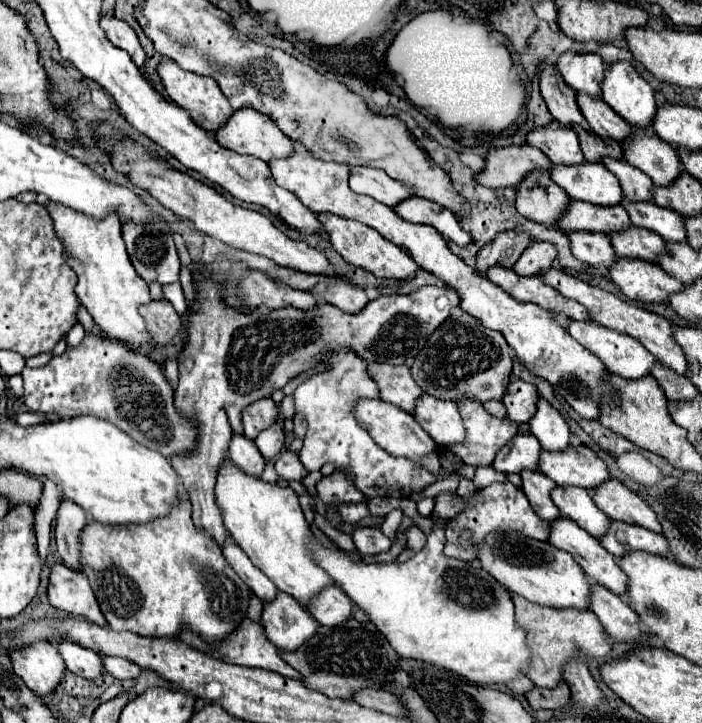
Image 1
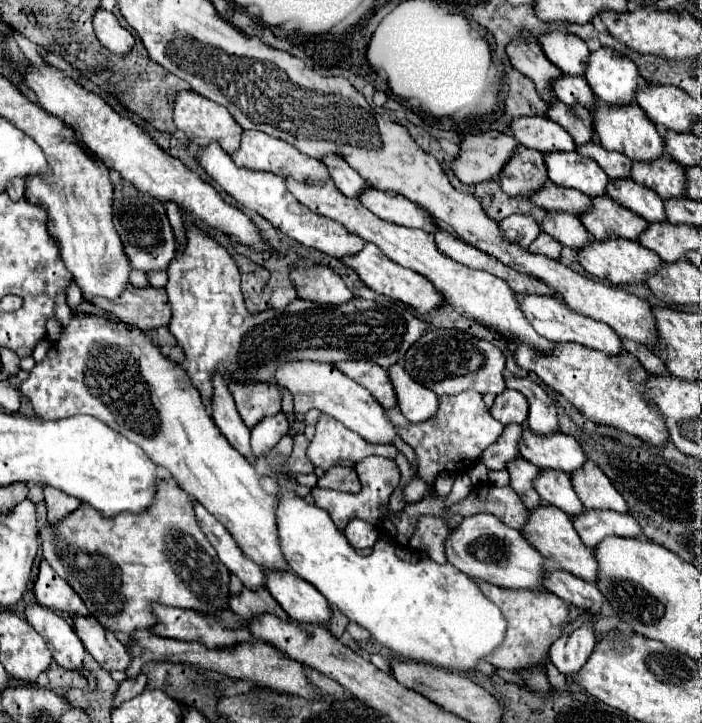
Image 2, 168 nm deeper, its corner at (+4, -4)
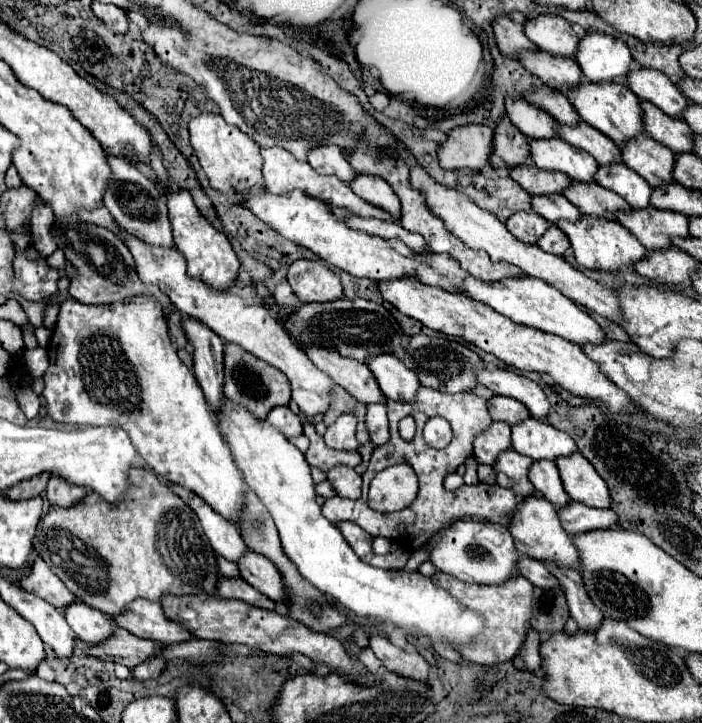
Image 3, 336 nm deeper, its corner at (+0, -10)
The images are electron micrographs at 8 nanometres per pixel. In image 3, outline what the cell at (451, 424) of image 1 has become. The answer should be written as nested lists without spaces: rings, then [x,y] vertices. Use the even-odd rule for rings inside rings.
[[[377,355],[377,359],[369,359],[367,367],[377,377],[377,383],[387,399],[415,403],[419,391],[417,375],[407,369],[395,355]]]

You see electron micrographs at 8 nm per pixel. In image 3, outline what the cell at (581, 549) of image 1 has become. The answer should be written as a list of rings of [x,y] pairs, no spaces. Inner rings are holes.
[[[541,497],[523,499],[521,507],[517,509],[517,519],[513,519],[513,523],[509,525],[509,531],[515,539],[515,547],[517,547],[517,551],[521,551],[521,555],[527,555],[527,557],[543,561],[543,563],[555,563],[555,565],[567,567],[567,569],[581,569],[579,551],[573,545],[571,535],[563,529],[557,509],[547,499],[541,499]]]

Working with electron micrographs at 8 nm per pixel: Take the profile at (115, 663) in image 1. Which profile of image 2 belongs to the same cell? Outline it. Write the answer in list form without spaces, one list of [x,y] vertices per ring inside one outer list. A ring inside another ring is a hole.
[[[73,615],[73,627],[77,637],[83,641],[85,649],[93,655],[93,659],[111,671],[125,671],[129,665],[127,647],[119,641],[117,635],[109,633],[95,617],[91,615]]]

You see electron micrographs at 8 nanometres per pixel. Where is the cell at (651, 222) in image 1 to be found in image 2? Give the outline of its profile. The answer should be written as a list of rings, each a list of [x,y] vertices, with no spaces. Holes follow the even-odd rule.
[[[631,177],[629,181],[609,179],[605,193],[619,201],[623,207],[641,215],[645,221],[667,221],[661,197],[657,197],[657,193],[653,193],[651,189],[645,189],[645,185],[637,185],[637,181],[633,181]]]

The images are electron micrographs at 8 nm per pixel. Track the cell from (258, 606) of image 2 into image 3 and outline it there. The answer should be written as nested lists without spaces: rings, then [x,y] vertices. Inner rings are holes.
[[[221,579],[221,587],[217,587],[219,595],[223,599],[239,599],[245,601],[249,605],[261,607],[261,609],[269,609],[275,611],[275,603],[271,599],[267,599],[265,595],[261,595],[255,587],[251,587],[247,581],[239,581],[239,579]]]

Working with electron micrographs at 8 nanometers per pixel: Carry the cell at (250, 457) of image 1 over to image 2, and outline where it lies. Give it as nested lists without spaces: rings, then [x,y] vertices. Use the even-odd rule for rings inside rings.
[[[217,377],[217,381],[213,381],[213,405],[211,405],[211,417],[215,421],[215,425],[219,427],[219,431],[227,437],[227,441],[251,463],[255,463],[255,455],[251,451],[249,445],[249,429],[247,425],[241,421],[237,409],[235,409],[235,401],[233,395],[227,389],[227,383],[221,381],[221,377]]]

